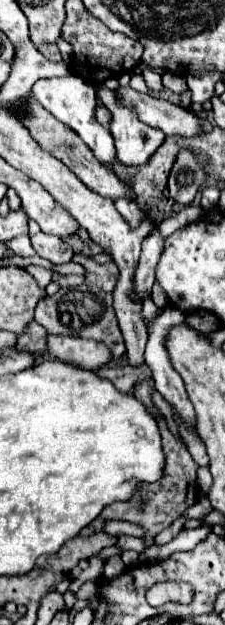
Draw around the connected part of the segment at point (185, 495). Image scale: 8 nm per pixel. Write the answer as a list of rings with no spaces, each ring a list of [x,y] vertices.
[[[148,381],[148,385],[136,385],[134,389],[134,397],[138,397],[138,401],[142,401],[152,413],[154,417],[158,419],[158,425],[160,425],[160,431],[162,431],[162,441],[164,441],[164,453],[166,453],[166,469],[164,469],[164,477],[152,485],[140,485],[140,489],[134,493],[134,497],[130,501],[118,501],[118,503],[112,503],[108,505],[108,509],[104,509],[104,513],[100,515],[104,521],[110,521],[110,519],[120,519],[120,521],[130,521],[130,523],[138,523],[146,529],[148,537],[144,537],[144,541],[148,545],[154,543],[154,537],[170,527],[170,523],[174,519],[178,519],[190,505],[196,503],[196,471],[198,471],[198,465],[192,461],[188,449],[168,431],[166,427],[166,421],[160,417],[160,413],[154,409],[152,401],[150,401],[150,393],[154,389],[154,381]]]

